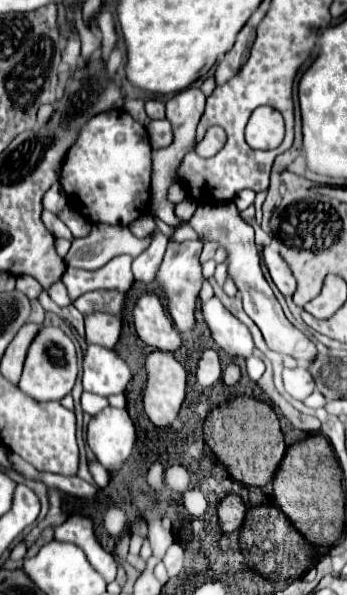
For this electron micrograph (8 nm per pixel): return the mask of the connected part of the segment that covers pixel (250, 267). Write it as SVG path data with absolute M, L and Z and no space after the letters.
M233 201L229 203L217 203L217 205L199 205L195 215L187 221L195 233L199 235L201 241L215 241L219 247L223 247L227 251L227 269L229 269L229 277L235 281L241 299L243 299L243 309L245 313L255 321L255 325L261 329L265 343L269 345L269 349L283 353L283 355L291 355L295 359L299 359L303 365L307 365L309 361L315 359L317 349L311 343L309 337L305 337L293 323L289 323L289 319L285 317L277 297L273 295L273 289L269 287L269 283L265 281L263 273L261 273L261 257L259 251L255 247L253 241L253 227L241 217L241 213L237 211L237 207L233 205Z

